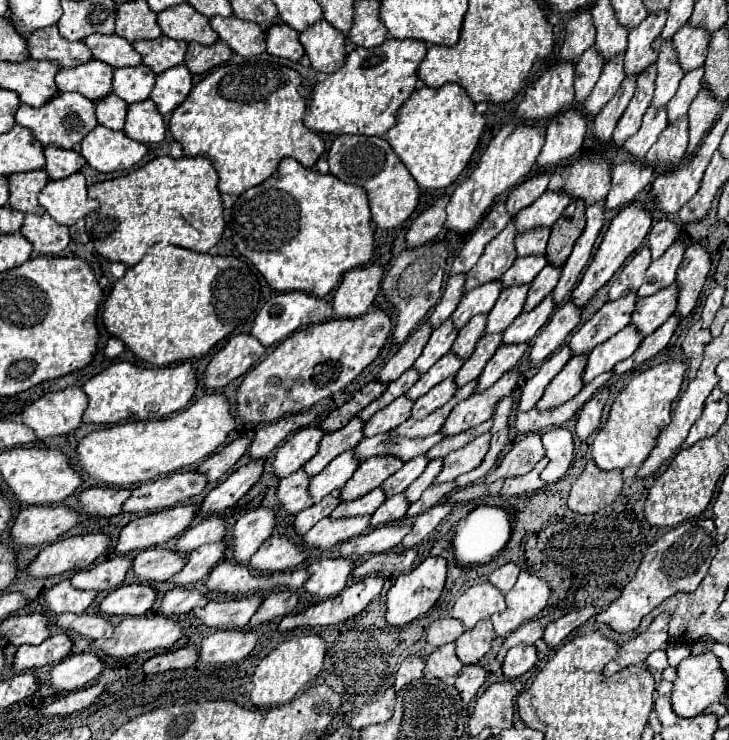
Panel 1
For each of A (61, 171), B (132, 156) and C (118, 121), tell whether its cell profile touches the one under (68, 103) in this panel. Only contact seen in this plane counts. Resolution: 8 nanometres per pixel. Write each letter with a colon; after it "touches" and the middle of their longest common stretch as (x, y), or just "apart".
A: touches (59, 147)
B: touches (89, 133)
C: touches (95, 113)

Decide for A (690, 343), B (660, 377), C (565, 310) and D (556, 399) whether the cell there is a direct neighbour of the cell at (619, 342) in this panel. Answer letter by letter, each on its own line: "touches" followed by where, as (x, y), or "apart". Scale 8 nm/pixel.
A: apart
B: apart
C: apart
D: touches (583, 370)

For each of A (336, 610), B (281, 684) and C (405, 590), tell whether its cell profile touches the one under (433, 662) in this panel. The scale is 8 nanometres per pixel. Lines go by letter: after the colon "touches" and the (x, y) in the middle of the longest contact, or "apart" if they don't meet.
A: apart
B: apart
C: apart

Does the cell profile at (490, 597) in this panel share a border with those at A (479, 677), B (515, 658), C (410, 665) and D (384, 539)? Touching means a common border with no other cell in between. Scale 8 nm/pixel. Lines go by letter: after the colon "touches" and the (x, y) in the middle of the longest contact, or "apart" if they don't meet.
A: apart
B: apart
C: apart
D: apart

